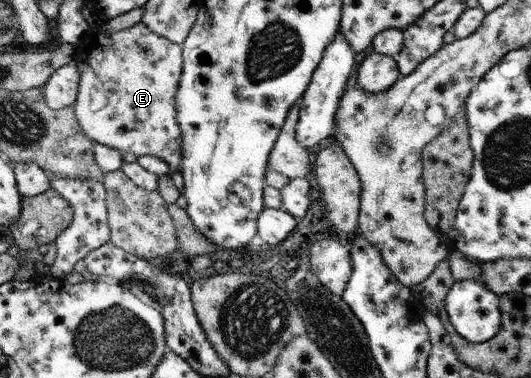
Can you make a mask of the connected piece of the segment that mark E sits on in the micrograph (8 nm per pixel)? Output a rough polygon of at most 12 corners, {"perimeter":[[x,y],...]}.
{"perimeter":[[141,21],[75,46],[82,131],[180,172],[182,47]]}

